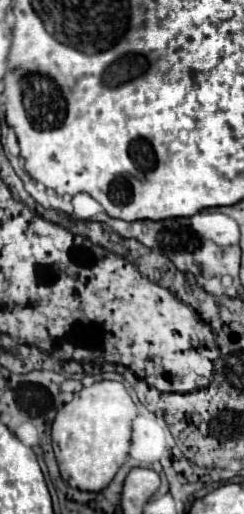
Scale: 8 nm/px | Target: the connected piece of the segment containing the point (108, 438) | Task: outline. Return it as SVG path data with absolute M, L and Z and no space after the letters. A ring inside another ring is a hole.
M98 381L84 387L70 403L66 403L52 423L52 447L60 467L60 475L72 487L82 491L102 491L116 475L120 465L128 457L130 449L130 425L136 417L136 405L132 403L126 387L120 381Z

